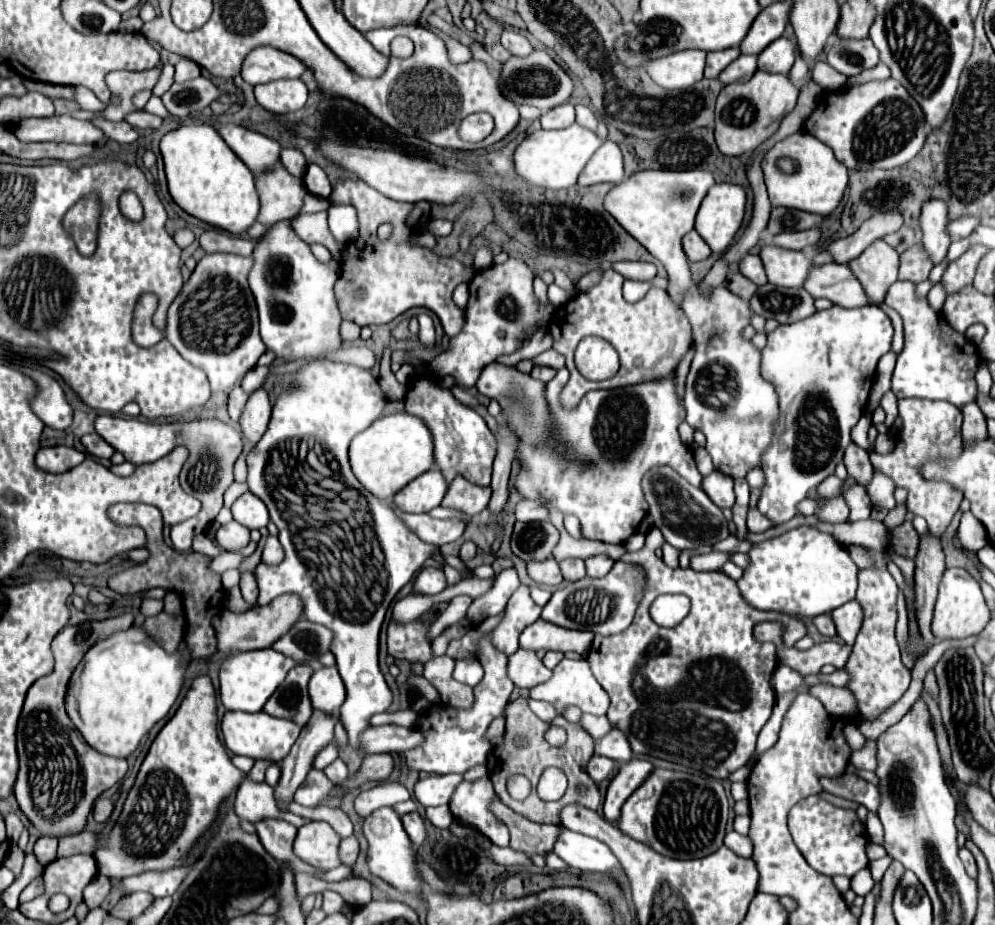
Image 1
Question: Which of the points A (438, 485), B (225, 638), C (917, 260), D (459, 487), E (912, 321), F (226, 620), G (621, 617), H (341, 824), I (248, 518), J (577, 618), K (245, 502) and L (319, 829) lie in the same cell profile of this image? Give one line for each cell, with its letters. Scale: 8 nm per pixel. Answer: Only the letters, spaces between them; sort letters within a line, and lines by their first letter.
A
B F
C
D
E
G J
H
I K
L

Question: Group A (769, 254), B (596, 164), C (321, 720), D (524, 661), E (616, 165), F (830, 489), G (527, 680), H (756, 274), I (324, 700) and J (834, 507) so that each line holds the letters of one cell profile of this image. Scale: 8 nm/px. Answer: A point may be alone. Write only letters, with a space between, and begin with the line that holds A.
A
B E
C
D G
F
H
I
J

